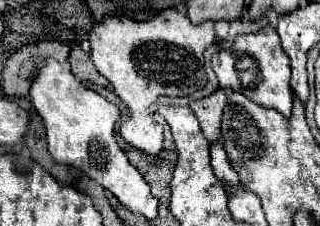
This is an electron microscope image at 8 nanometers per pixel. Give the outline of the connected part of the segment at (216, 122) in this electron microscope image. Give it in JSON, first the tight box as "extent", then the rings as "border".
{"extent":[190,90,226,146],"border":[[[216,90],[214,94],[206,96],[204,100],[190,104],[192,112],[196,114],[196,118],[200,122],[200,130],[210,146],[214,142],[218,142],[218,138],[220,138],[220,118],[222,118],[224,106],[226,106],[224,90]]]}

